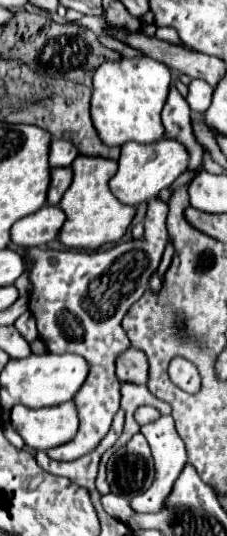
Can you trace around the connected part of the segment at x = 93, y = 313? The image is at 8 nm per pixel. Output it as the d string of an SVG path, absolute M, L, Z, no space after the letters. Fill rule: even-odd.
M159 198L151 200L145 216L143 238L121 242L109 250L27 250L27 256L33 260L29 310L37 320L39 338L47 344L49 352L73 352L89 362L89 376L73 398L81 422L79 432L69 444L47 450L51 460L75 460L89 454L111 428L121 398L119 380L115 376L115 358L129 348L129 338L121 328L121 320L131 304L149 288L149 276L161 262L169 240L165 228L167 212L167 202Z

